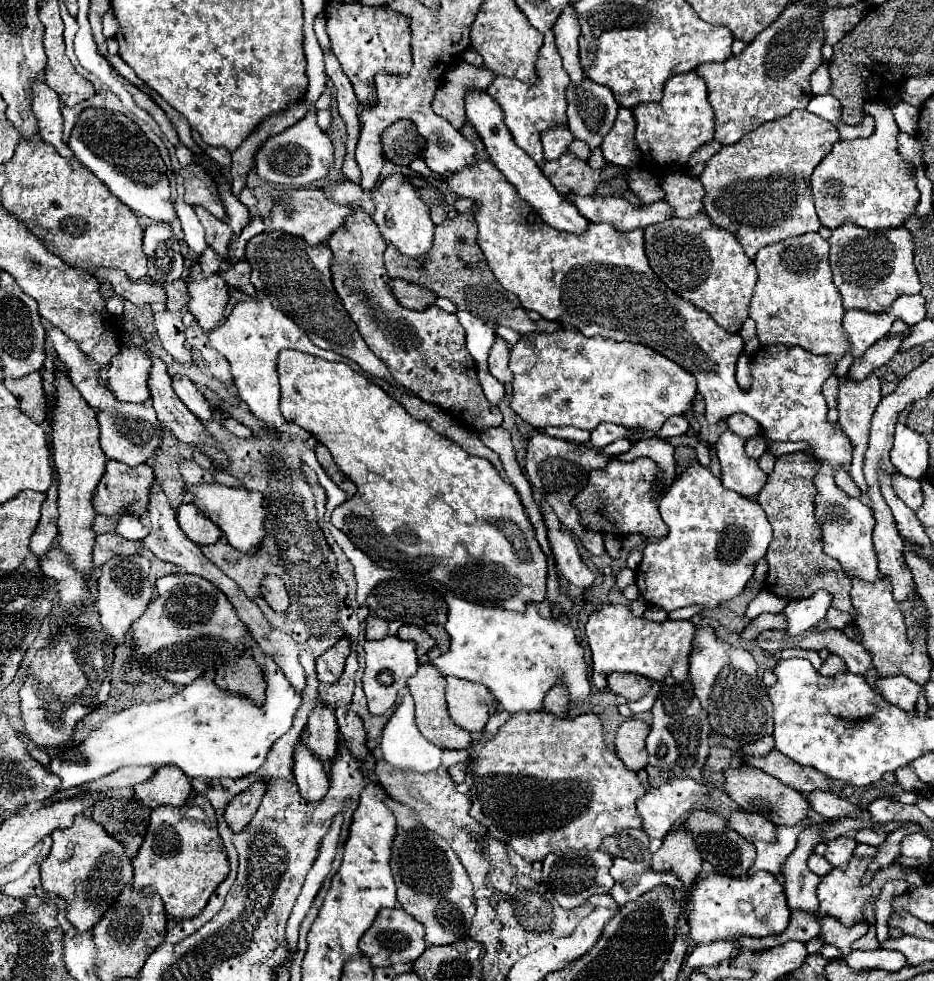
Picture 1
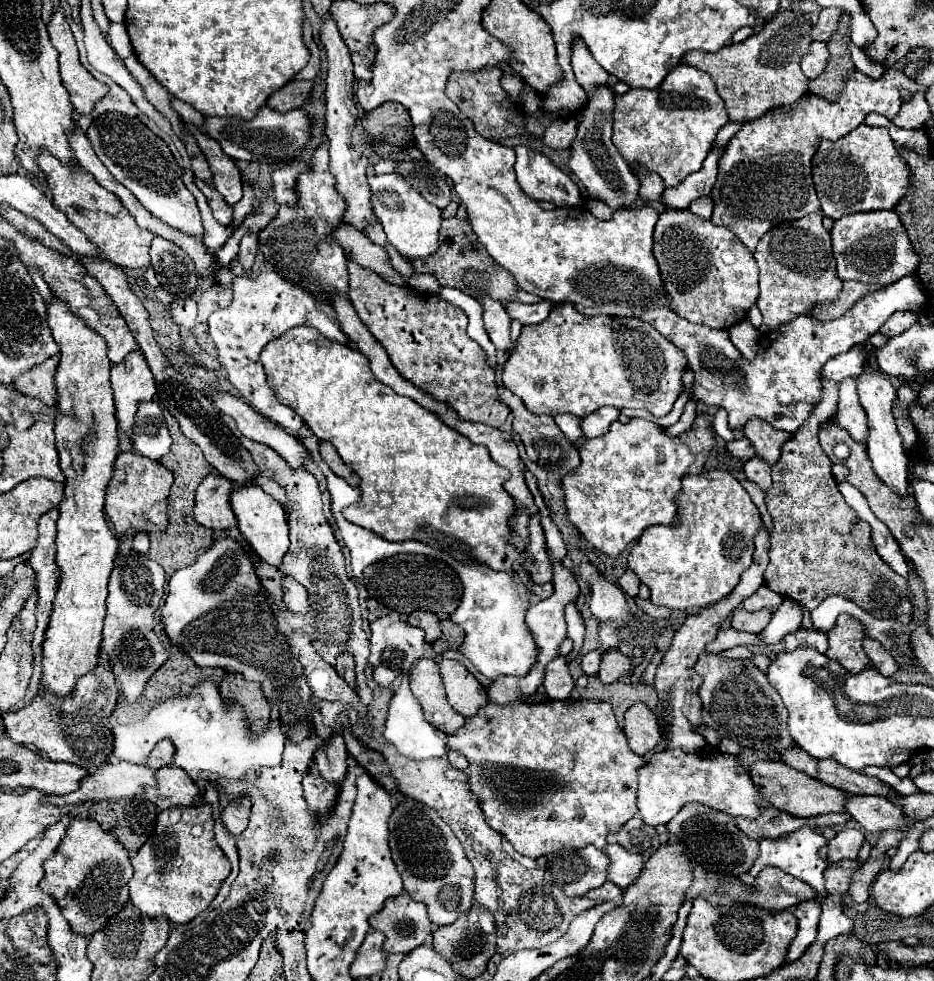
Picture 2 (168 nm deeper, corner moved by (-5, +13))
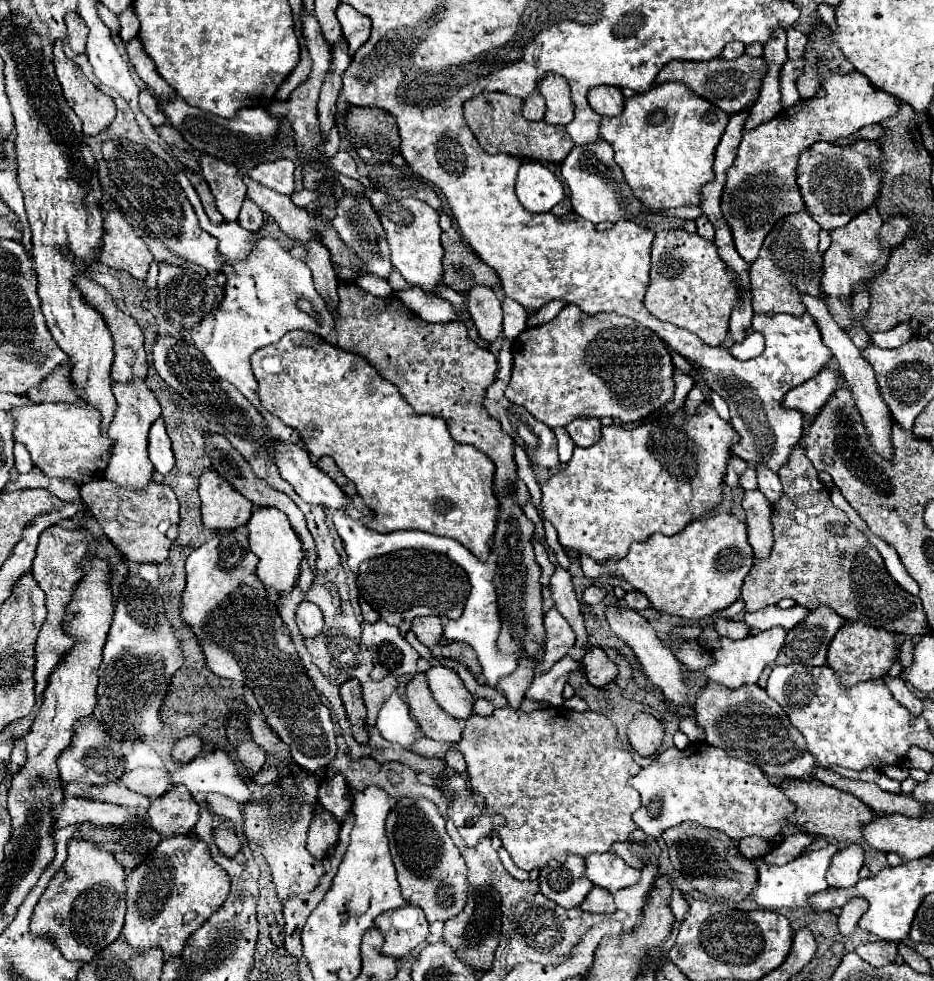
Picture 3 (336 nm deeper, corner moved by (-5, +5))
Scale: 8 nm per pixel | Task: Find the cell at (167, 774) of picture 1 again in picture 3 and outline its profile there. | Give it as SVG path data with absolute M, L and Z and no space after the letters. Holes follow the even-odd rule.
M174 785L168 793L154 799L148 807L152 827L162 835L190 833L198 823L198 803L182 785Z

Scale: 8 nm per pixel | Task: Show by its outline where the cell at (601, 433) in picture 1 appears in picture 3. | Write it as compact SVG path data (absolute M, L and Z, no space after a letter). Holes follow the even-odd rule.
M590 417L590 419L574 419L574 421L566 427L566 431L570 433L572 441L574 441L578 447L592 447L592 445L598 443L598 439L600 439L600 427L602 427L600 419Z

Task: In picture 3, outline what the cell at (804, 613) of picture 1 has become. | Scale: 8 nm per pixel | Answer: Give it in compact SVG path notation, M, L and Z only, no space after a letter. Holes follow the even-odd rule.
M774 627L774 629L768 629L768 631L760 631L760 633L752 633L750 637L742 639L742 641L732 641L732 639L726 639L722 637L722 645L720 649L712 651L714 655L714 665L702 669L702 671L694 671L690 673L690 677L696 681L696 685L702 685L702 677L706 681L716 681L716 683L722 683L730 689L736 689L744 683L756 683L762 669L766 665L774 665L774 659L778 657L780 649L784 647L784 639L786 639L786 629L782 627Z

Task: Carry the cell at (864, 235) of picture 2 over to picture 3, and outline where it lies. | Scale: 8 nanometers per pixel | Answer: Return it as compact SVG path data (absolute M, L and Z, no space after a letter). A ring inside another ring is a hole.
M876 207L866 209L858 217L854 217L846 227L834 229L830 233L832 245L824 253L824 275L822 275L822 291L832 297L848 299L852 293L852 285L858 281L868 281L884 271L890 261L890 249L880 245L880 227L884 225Z

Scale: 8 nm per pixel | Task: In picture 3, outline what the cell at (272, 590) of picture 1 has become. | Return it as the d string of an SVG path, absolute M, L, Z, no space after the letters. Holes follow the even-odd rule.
M302 601L298 605L298 611L296 611L296 623L298 623L298 629L304 637L314 637L322 631L324 627L324 619L322 619L322 611L310 603L310 601Z

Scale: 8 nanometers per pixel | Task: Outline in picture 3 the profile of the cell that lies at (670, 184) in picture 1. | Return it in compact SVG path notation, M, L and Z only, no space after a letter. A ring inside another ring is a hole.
M698 217L696 219L696 233L700 235L700 237L704 237L704 239L714 239L714 227L712 227L712 223L706 219L706 217Z

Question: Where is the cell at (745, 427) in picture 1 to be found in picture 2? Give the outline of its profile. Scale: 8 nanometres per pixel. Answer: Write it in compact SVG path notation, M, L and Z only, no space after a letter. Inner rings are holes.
M750 419L746 423L746 427L742 429L742 433L746 435L746 439L750 439L750 443L756 451L756 457L764 459L768 465L774 465L778 461L782 443L792 437L790 433L784 433L784 431L770 427L762 419Z

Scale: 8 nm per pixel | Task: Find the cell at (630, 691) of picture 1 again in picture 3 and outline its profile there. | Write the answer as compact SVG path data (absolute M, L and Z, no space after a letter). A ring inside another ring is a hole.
M592 647L586 651L584 659L584 671L586 671L586 679L590 685L602 689L608 683L612 683L618 677L618 667L606 657L606 653L598 647Z

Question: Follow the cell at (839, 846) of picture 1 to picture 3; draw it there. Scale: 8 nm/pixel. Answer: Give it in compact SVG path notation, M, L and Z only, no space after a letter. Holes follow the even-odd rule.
M858 843L836 851L830 861L826 881L830 887L852 887L858 881L858 871L864 865L864 849Z

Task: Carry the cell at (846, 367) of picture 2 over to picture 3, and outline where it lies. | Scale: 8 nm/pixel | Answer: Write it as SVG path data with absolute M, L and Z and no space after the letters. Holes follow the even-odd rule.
M826 367L816 377L788 391L784 397L784 405L790 409L800 409L804 415L814 417L824 407L824 403L830 399L830 395L838 389L840 379L842 379L840 371Z

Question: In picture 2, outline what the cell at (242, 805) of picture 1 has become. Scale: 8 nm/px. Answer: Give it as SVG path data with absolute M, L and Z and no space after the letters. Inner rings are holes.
M234 799L222 813L222 823L232 835L240 835L248 825L250 799Z

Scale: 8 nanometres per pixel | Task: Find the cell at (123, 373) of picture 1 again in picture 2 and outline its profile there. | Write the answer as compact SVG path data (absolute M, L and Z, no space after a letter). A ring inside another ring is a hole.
M132 351L120 365L110 371L110 381L116 401L118 419L118 443L132 443L132 427L136 411L142 401L152 401L156 393L152 371L140 351Z

